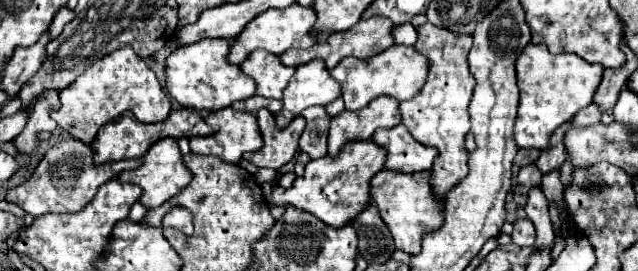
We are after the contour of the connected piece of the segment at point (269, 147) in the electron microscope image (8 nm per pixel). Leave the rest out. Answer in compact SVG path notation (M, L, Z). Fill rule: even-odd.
M261 109L257 111L257 121L263 137L263 147L255 153L249 153L247 159L255 167L281 169L285 163L293 159L293 155L299 149L299 137L305 129L305 119L299 115L285 129L279 129L275 125L273 115L267 109Z

